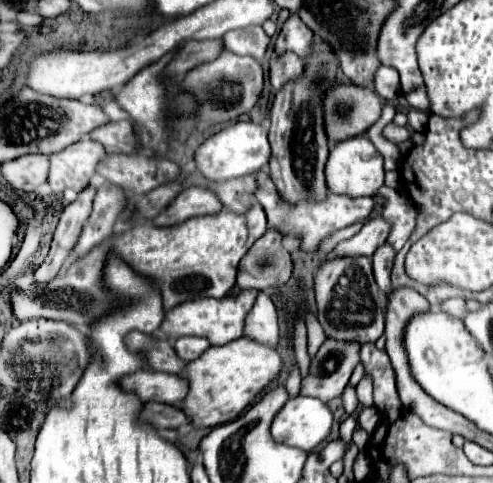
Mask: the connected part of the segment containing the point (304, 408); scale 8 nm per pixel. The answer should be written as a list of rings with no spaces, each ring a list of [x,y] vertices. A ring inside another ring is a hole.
[[[298,395],[296,399],[288,399],[286,407],[276,415],[270,431],[278,443],[310,453],[328,441],[332,423],[334,417],[326,403],[316,397]]]

